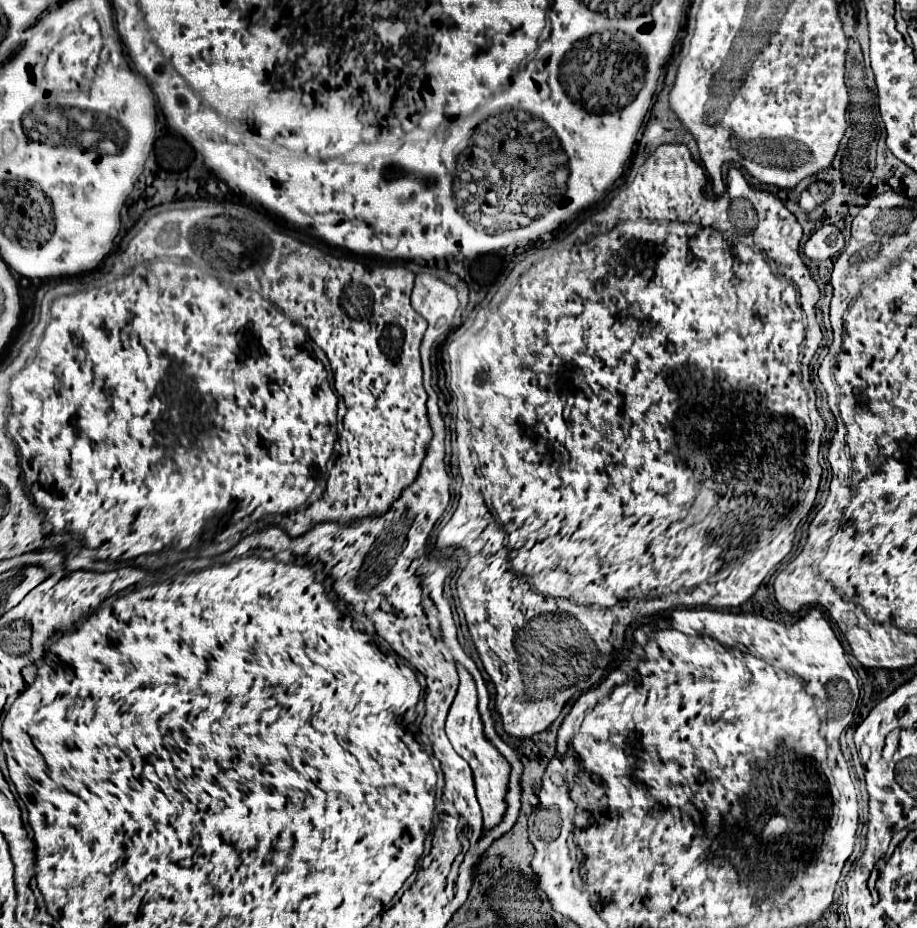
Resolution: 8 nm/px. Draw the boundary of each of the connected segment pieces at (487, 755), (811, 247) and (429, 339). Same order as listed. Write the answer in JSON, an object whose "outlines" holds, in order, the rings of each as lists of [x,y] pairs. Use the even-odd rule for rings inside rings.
{"outlines":[[[[459,667],[459,677],[461,677],[459,691],[457,691],[457,697],[451,705],[451,709],[449,709],[445,731],[447,731],[447,737],[451,737],[455,751],[469,763],[469,767],[473,771],[485,827],[495,827],[505,813],[505,791],[507,791],[507,781],[509,781],[509,763],[497,753],[497,749],[493,749],[487,743],[487,739],[483,739],[483,729],[479,723],[479,713],[477,713],[477,691],[475,691],[473,677],[463,667]]],[[[827,225],[827,227],[821,227],[819,231],[815,231],[811,235],[811,239],[805,243],[805,255],[811,259],[811,261],[827,261],[831,257],[835,257],[837,253],[841,253],[845,247],[845,237],[843,233],[833,227],[833,225]]],[[[419,273],[415,277],[415,289],[411,295],[411,303],[413,303],[413,309],[429,321],[429,329],[421,343],[421,359],[423,359],[423,367],[431,367],[431,361],[429,361],[431,347],[433,347],[435,339],[439,337],[435,323],[443,317],[453,319],[457,305],[459,305],[457,293],[453,287],[449,287],[441,279],[437,279],[429,273]]]]}

